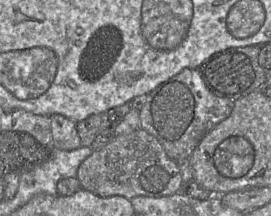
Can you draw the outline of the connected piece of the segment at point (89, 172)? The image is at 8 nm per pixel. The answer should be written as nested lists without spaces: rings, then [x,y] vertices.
[[[142,128],[128,134],[116,136],[101,149],[93,151],[80,164],[76,177],[81,188],[96,195],[101,197],[123,196],[129,200],[136,196],[169,196],[179,192],[183,183],[177,162],[167,155],[163,146],[153,135]]]

